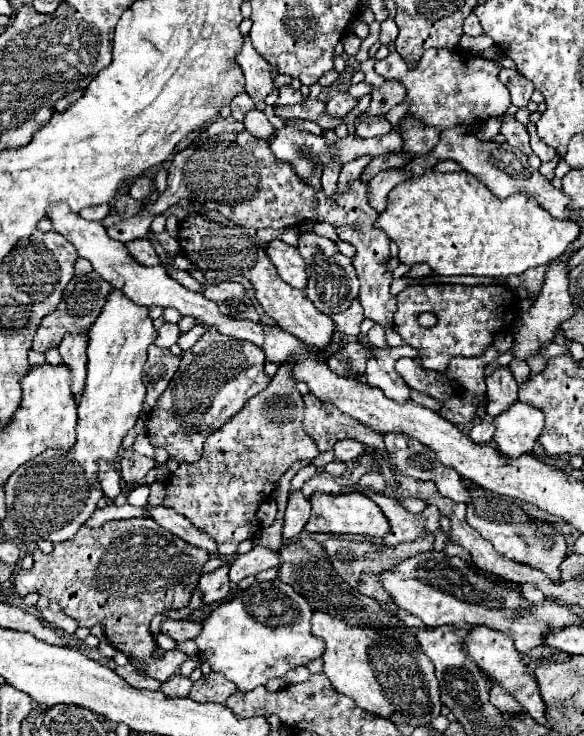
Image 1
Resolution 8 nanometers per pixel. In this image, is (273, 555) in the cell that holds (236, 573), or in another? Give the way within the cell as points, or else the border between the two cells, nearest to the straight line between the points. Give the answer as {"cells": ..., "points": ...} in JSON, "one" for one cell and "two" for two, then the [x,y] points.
{"cells":"one","points":[[251,556]]}

